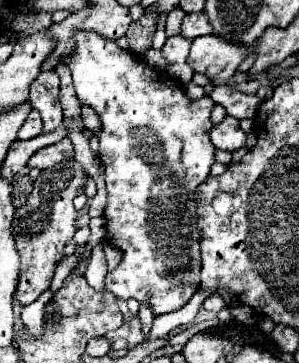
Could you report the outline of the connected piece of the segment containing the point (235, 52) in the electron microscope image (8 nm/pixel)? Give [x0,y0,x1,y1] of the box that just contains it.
[187,35,253,81]

